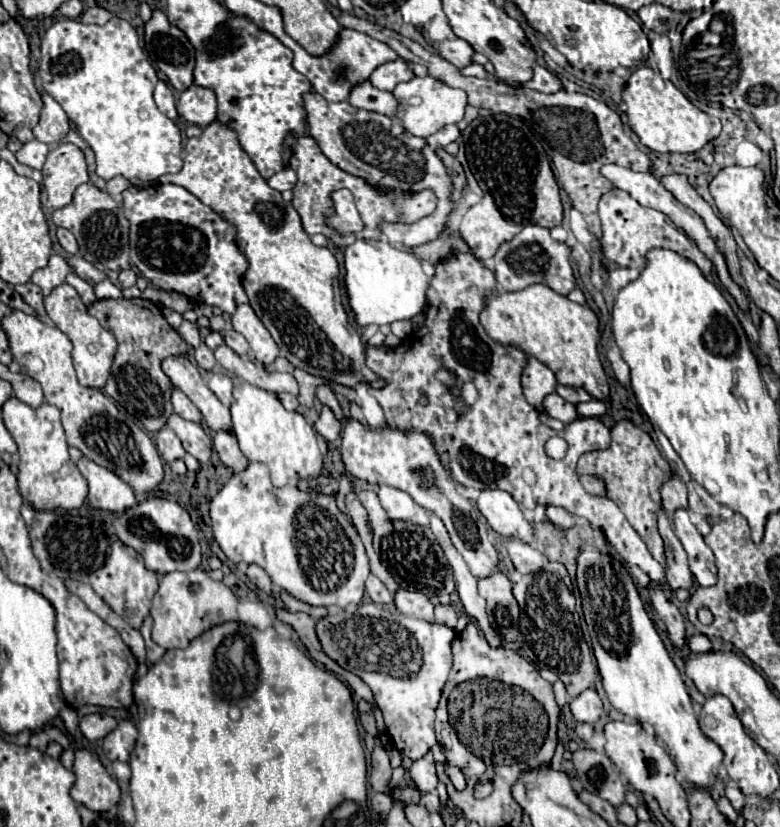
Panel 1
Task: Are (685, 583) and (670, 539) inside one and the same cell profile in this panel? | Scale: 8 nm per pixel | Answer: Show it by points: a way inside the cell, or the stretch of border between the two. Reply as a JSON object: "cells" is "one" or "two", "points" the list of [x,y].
{"cells":"one","points":[[681,565]]}

